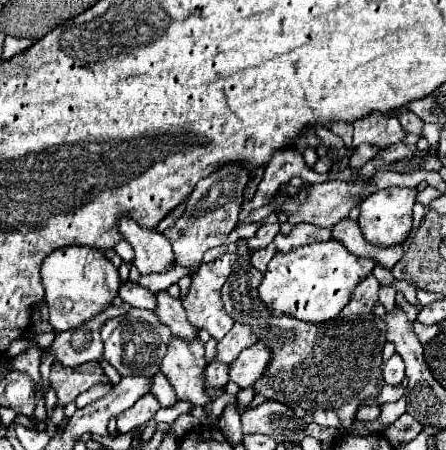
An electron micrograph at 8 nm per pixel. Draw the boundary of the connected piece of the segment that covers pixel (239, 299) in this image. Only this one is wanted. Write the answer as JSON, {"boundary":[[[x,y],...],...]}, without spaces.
{"boundary":[[[244,239],[238,241],[238,255],[240,259],[222,287],[222,301],[226,313],[238,323],[248,323],[272,351],[272,363],[268,365],[264,377],[254,385],[256,393],[284,405],[298,405],[304,411],[334,411],[340,417],[342,429],[350,427],[356,421],[354,415],[358,411],[358,403],[366,397],[376,399],[378,395],[376,379],[382,373],[380,351],[386,343],[386,323],[372,313],[350,319],[336,317],[322,325],[310,325],[288,315],[274,317],[258,299],[262,273],[250,265],[250,251]]]}

